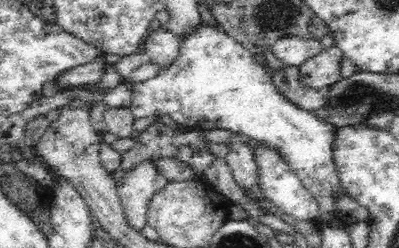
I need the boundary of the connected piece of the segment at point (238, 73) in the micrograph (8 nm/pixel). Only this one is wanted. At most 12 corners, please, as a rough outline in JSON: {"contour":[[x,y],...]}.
{"contour":[[202,20],[127,83],[134,118],[230,130],[278,150],[318,203],[347,195],[338,125]]}

